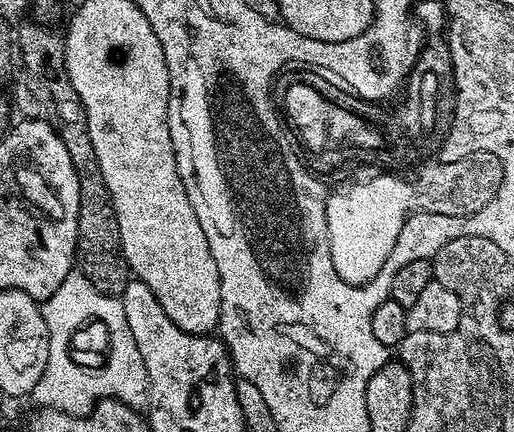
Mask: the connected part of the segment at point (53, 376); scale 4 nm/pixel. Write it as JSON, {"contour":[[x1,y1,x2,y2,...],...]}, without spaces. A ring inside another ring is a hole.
{"contour":[[71,270,68,278,60,282,60,290,56,290,56,294,52,294,52,298,41,305,44,322,48,326,48,362,32,393,32,400,38,403,39,409,57,408,69,416,85,416,99,400,111,398,124,402,129,408,142,410,147,407,150,382,146,378,144,358,140,358,140,350,136,350,136,338,132,338,132,330,112,336,116,350,102,354,102,364,98,368,92,368,70,354,72,336,78,326,84,326,84,310,100,306,102,292,96,290,90,279,78,270]]}

